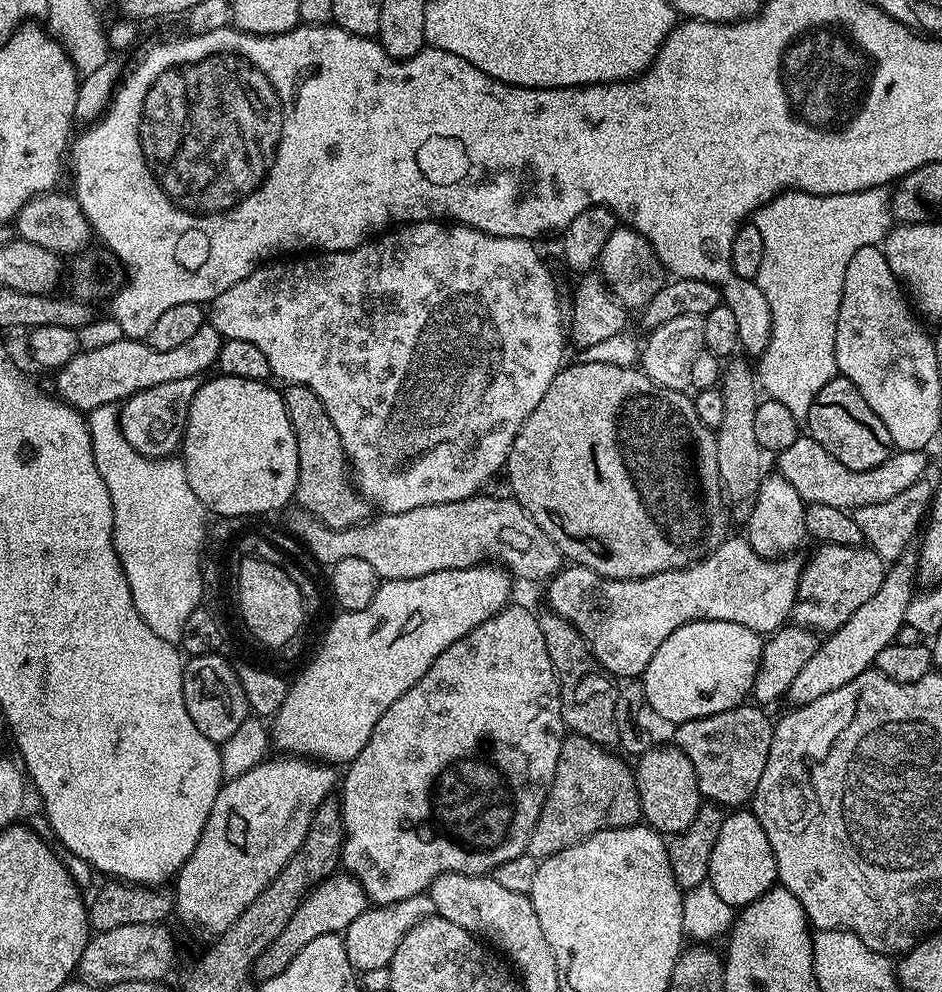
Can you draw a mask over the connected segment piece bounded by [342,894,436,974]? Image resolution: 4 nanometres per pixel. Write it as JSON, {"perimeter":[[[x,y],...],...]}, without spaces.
{"perimeter":[[[427,894],[411,896],[402,902],[365,908],[362,914],[358,914],[358,918],[354,918],[354,922],[350,922],[350,926],[342,934],[350,966],[360,974],[383,973],[394,958],[394,950],[402,946],[402,938],[406,938],[406,934],[410,934],[410,930],[414,930],[418,922],[435,915],[436,907]]]}

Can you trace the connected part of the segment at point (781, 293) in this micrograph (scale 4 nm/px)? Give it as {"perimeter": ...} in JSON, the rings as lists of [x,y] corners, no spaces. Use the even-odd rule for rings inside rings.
{"perimeter":[[[884,186],[867,188],[861,192],[851,192],[850,194],[834,194],[833,196],[815,196],[813,192],[789,190],[771,200],[769,204],[757,208],[754,213],[754,223],[758,226],[764,243],[762,270],[756,276],[755,282],[762,290],[762,294],[766,296],[766,302],[770,302],[770,314],[772,315],[772,337],[762,357],[762,363],[764,363],[762,388],[763,391],[764,388],[768,391],[765,392],[767,399],[782,402],[782,406],[787,406],[790,409],[790,414],[794,414],[796,420],[804,422],[807,421],[808,411],[818,390],[822,390],[822,386],[826,386],[826,382],[830,382],[838,374],[836,370],[836,331],[838,330],[838,310],[842,306],[842,290],[846,282],[846,266],[850,266],[850,258],[854,258],[854,254],[858,254],[858,250],[862,250],[862,246],[879,245],[893,227],[890,192]]]}

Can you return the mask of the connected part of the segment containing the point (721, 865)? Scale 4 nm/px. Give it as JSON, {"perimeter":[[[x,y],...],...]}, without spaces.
{"perimeter":[[[732,810],[723,817],[718,840],[710,854],[707,883],[712,884],[723,901],[739,910],[762,898],[777,883],[776,859],[762,822],[750,810]]]}

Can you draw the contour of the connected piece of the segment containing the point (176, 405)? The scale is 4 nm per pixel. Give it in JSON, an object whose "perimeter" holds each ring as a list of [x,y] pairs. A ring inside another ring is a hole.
{"perimeter":[[[201,377],[177,378],[174,382],[162,382],[158,386],[150,386],[141,392],[135,392],[119,405],[120,429],[134,446],[144,456],[157,458],[172,458],[181,451],[184,442],[184,431],[188,421],[190,402],[202,383]]]}

